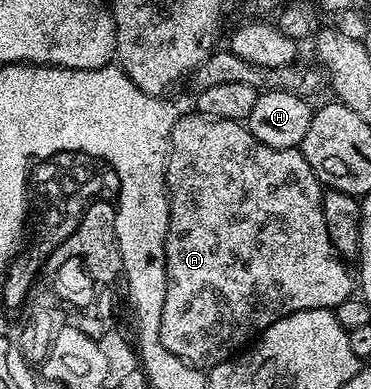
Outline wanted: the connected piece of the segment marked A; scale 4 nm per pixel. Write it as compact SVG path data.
M198 111L184 112L173 123L171 132L171 151L167 155L167 192L171 203L171 218L165 239L165 255L167 256L167 290L165 303L161 307L161 343L169 351L182 357L192 369L210 371L214 365L229 361L248 343L268 329L277 319L290 313L311 309L330 309L334 311L338 305L352 296L353 273L342 257L336 253L329 239L329 231L325 231L325 215L323 214L324 190L315 178L315 173L303 157L299 149L274 149L265 147L247 130L246 124L238 121L222 121L216 117L204 117Z

